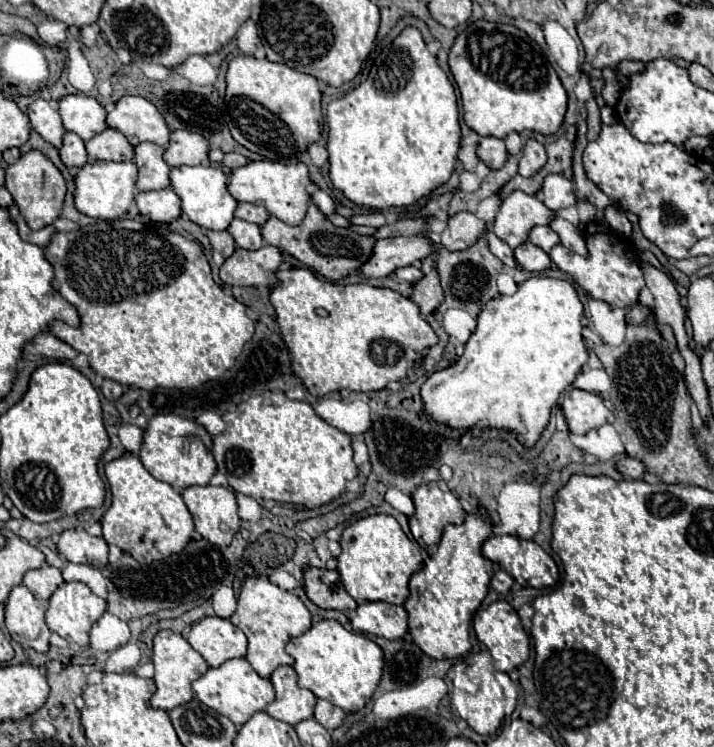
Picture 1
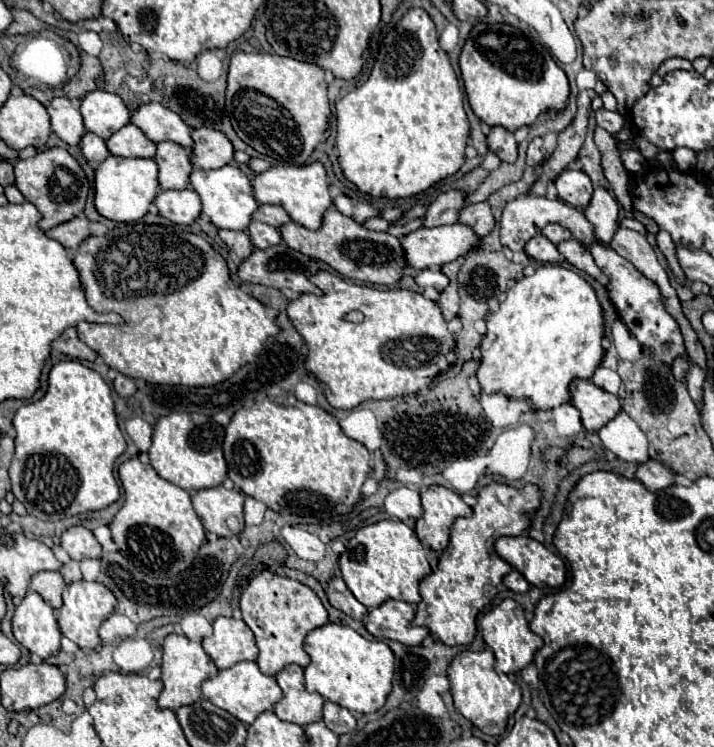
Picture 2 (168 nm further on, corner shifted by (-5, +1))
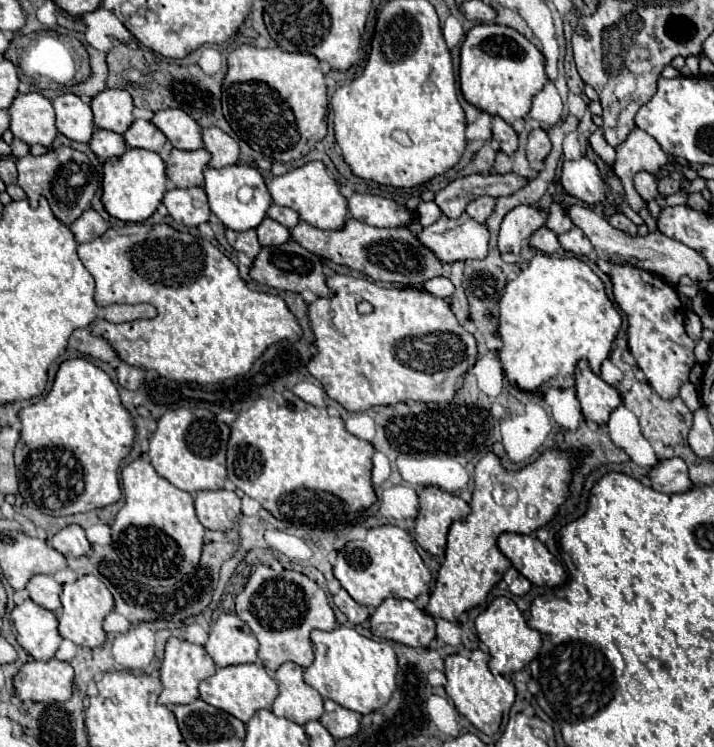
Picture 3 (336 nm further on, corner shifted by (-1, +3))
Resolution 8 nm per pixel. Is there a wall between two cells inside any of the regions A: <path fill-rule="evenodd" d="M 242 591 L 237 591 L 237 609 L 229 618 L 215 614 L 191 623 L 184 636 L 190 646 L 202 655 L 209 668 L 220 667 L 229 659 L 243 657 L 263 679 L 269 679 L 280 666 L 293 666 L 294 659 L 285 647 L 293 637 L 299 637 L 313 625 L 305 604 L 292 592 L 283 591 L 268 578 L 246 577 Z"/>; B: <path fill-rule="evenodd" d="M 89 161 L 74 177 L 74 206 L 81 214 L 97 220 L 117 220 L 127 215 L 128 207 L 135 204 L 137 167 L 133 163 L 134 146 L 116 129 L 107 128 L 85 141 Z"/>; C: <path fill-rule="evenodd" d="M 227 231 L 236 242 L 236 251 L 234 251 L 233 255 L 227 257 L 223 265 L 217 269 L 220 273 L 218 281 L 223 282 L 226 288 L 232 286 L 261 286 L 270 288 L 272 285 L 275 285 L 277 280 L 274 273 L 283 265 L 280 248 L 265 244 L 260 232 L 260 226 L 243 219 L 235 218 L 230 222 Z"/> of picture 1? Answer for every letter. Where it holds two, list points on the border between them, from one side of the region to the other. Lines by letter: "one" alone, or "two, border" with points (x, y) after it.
A: two, border (228, 620), (237, 626), (246, 637), (245, 657)
B: two, border (89, 160), (103, 159), (132, 162)
C: two, border (264, 245), (255, 249), (236, 248)

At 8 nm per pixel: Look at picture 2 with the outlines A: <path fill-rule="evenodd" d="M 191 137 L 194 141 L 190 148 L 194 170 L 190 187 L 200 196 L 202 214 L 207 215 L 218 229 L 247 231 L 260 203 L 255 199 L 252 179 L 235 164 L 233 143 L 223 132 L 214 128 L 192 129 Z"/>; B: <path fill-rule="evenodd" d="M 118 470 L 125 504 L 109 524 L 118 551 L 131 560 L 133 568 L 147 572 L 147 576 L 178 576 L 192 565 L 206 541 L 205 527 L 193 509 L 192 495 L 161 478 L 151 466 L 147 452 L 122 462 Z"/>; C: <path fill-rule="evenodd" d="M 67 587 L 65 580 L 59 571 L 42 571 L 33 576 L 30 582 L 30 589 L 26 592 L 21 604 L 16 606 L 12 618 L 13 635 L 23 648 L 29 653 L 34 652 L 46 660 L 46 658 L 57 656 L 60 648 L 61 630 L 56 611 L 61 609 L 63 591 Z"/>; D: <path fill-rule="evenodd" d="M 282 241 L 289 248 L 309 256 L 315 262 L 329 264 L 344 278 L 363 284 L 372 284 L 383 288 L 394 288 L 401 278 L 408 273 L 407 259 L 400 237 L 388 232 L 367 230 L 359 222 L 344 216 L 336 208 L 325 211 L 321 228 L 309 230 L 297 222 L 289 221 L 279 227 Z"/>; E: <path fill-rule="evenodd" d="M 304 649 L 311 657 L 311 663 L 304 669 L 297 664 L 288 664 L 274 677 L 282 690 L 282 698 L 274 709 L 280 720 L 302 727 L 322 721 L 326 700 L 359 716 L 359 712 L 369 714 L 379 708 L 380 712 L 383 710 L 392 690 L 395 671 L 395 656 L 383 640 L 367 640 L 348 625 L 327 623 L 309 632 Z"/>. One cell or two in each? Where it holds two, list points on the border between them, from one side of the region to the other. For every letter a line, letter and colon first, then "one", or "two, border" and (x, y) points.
A: two, border (234, 164), (226, 163), (216, 169), (194, 167)
B: one
C: two, border (30, 589), (33, 589), (55, 611)
D: one
E: two, border (304, 669), (305, 688), (308, 691), (320, 693), (326, 699)

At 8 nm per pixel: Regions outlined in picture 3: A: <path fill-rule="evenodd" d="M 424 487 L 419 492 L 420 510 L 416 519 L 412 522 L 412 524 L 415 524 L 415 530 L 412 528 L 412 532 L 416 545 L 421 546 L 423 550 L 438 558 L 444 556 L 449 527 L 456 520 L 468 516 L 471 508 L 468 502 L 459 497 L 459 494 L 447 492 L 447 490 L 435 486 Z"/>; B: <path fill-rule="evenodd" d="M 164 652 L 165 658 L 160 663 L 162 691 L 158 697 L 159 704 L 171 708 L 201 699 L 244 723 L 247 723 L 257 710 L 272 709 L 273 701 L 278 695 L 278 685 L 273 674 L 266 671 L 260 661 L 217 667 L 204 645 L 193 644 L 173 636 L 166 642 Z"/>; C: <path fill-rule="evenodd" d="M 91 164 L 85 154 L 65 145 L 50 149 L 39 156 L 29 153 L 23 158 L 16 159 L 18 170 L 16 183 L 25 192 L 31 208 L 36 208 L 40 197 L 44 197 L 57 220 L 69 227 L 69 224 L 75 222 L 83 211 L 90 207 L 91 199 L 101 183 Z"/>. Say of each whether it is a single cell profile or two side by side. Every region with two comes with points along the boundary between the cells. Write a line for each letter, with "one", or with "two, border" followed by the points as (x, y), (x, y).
A: one
B: two, border (218, 667), (211, 675), (205, 677), (198, 684), (197, 689), (200, 698)
C: one

